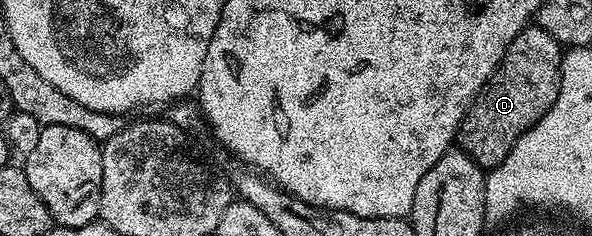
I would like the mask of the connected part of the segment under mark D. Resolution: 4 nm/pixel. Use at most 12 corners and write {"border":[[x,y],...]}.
{"border":[[527,24],[462,116],[489,172],[556,104],[562,43]]}

